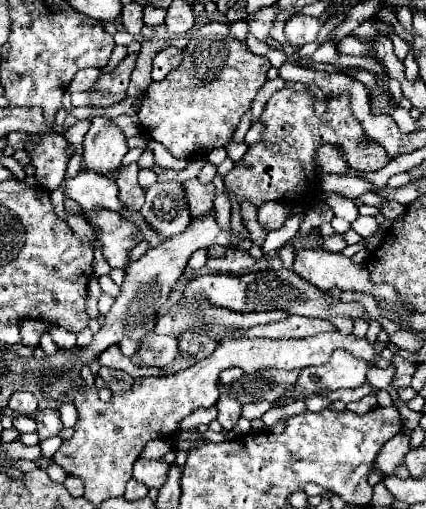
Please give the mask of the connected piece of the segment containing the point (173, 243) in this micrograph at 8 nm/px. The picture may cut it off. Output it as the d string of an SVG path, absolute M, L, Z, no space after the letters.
M211 212L211 214L207 214L205 218L193 218L191 224L187 226L187 230L185 230L183 234L177 234L177 236L173 236L173 238L167 238L163 244L159 244L159 246L155 246L155 248L149 248L137 262L131 262L131 264L127 266L127 270L125 270L125 280L123 280L123 284L121 284L121 292L119 292L119 296L115 298L115 304L111 306L111 310L105 314L105 324L103 324L103 326L99 328L99 332L93 336L93 342L91 342L89 346L77 348L77 352L73 354L77 364L71 366L71 368L89 364L89 362L95 360L103 350L107 350L107 348L113 346L113 344L119 344L123 338L129 338L129 340L135 340L135 342L137 342L137 340L141 340L145 334L149 334L149 332L155 328L155 320L157 320L159 308L167 302L169 292L171 292L173 284L177 282L177 278L183 274L183 268L187 266L187 260L189 260L191 252L199 250L199 248L211 248L211 246L215 246L215 244L219 244L219 246L231 246L231 244L235 244L235 242L239 242L239 240L241 240L241 238L239 238L235 232L225 234L225 232L217 226L215 212Z

